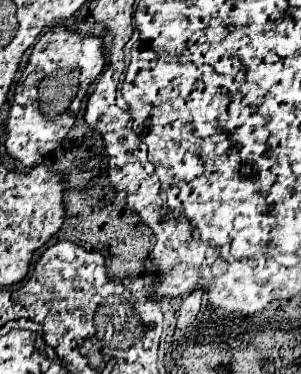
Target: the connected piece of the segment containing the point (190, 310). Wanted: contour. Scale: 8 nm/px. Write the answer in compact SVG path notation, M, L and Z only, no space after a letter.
M194 290L180 308L180 316L178 316L178 328L186 328L188 324L194 322L198 310L200 310L200 298L202 298L202 290Z

